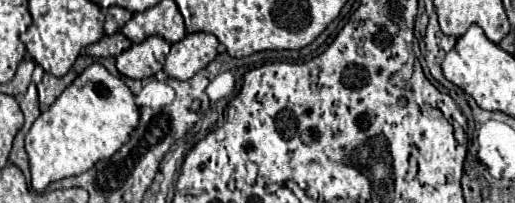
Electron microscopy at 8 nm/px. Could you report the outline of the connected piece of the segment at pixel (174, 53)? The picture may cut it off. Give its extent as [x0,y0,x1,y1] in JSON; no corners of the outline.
[164,32,218,80]

